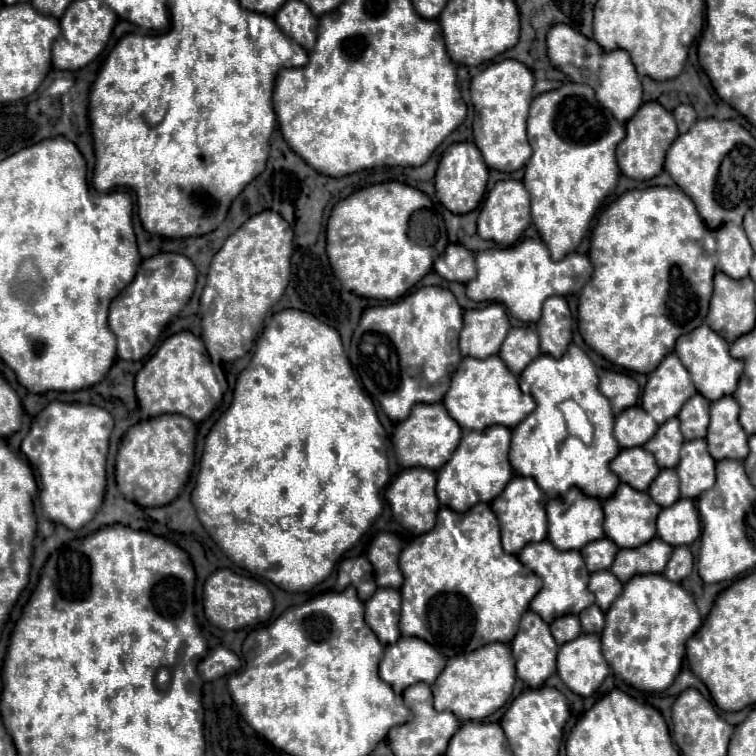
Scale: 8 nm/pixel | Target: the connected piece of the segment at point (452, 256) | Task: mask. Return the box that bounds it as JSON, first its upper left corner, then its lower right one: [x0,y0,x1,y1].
[435,244,475,282]

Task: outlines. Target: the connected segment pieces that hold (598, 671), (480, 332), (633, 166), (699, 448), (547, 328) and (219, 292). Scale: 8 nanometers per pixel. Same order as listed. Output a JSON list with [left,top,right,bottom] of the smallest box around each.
[[557,632,609,696],[459,304,509,356],[617,102,679,180],[677,440,715,500],[537,296,573,356],[201,210,293,364]]

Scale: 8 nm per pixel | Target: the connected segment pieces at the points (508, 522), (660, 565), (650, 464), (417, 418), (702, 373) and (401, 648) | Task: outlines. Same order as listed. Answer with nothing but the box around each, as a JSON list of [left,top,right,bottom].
[[491,476,547,554],[611,538,673,584],[609,448,659,490],[393,402,461,470],[675,324,743,400],[379,636,445,694]]

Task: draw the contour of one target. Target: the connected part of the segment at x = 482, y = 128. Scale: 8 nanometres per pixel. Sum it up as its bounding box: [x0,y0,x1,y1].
[468,60,533,172]

